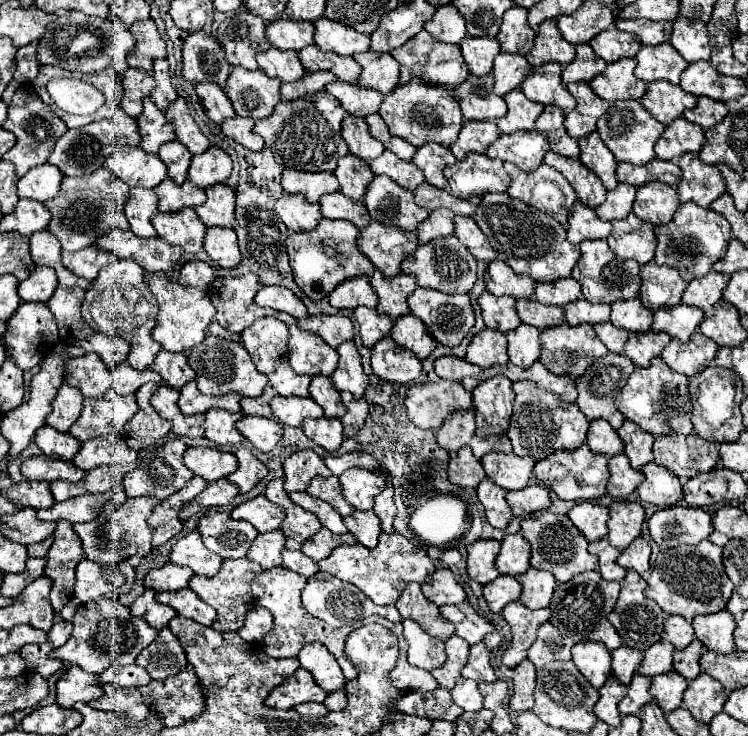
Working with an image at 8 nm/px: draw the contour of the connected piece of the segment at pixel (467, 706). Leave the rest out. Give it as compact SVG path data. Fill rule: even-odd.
M465 678L457 680L455 688L451 690L451 696L453 696L453 702L461 706L465 712L475 712L483 708L483 696L479 694L477 682L473 680L465 680Z

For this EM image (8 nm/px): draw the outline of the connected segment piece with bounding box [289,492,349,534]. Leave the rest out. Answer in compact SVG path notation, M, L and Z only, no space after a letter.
M293 492L293 494L289 494L289 498L295 504L299 504L301 508L305 508L307 512L313 512L321 520L321 524L325 528L329 528L333 534L345 534L345 532L349 532L347 526L345 526L345 522L343 522L343 518L327 502L317 500L317 498L309 496L307 492Z

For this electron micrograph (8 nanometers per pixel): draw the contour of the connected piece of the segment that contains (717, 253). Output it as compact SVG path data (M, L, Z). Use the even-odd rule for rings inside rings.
M687 202L677 208L671 222L655 226L655 236L655 262L661 266L675 268L685 282L691 282L695 278L705 276L713 268L713 264L725 256L725 250L731 242L731 226L721 214Z

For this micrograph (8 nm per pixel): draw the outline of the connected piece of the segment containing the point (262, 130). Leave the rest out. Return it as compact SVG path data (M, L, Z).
M317 92L311 98L279 102L269 118L255 122L253 130L265 140L265 146L273 150L273 156L283 168L297 168L303 172L333 172L337 160L349 154L347 144L339 134L345 114L347 112L329 92Z

